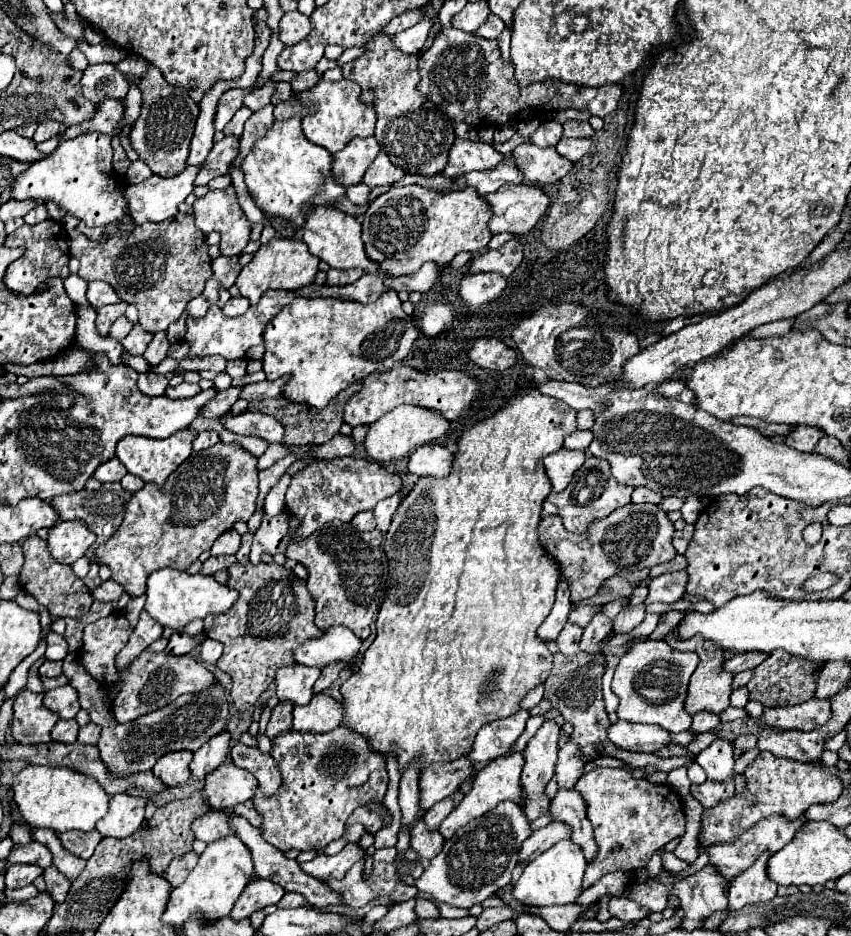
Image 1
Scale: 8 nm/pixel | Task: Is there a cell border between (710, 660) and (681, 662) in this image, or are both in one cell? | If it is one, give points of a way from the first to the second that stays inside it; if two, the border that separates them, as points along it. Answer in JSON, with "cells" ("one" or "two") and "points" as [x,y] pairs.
{"cells":"two","points":[[665,640],[675,649],[693,652],[699,656],[700,663],[693,675],[691,675],[687,698],[684,702],[684,710],[692,716]]}

